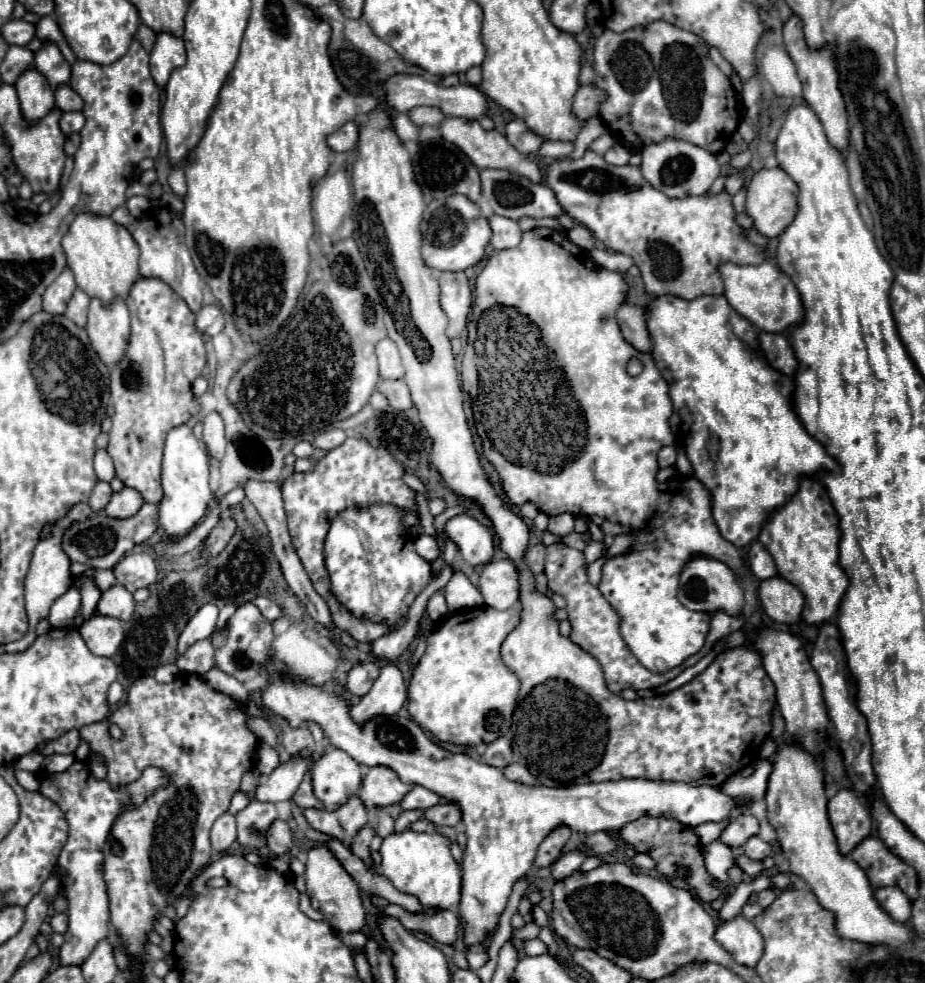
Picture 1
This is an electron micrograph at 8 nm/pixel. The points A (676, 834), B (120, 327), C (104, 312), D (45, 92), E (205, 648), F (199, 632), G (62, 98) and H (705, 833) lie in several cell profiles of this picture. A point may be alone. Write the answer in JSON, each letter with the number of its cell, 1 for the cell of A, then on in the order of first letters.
{"A":1,"B":2,"C":2,"D":3,"E":4,"F":5,"G":6,"H":7}

